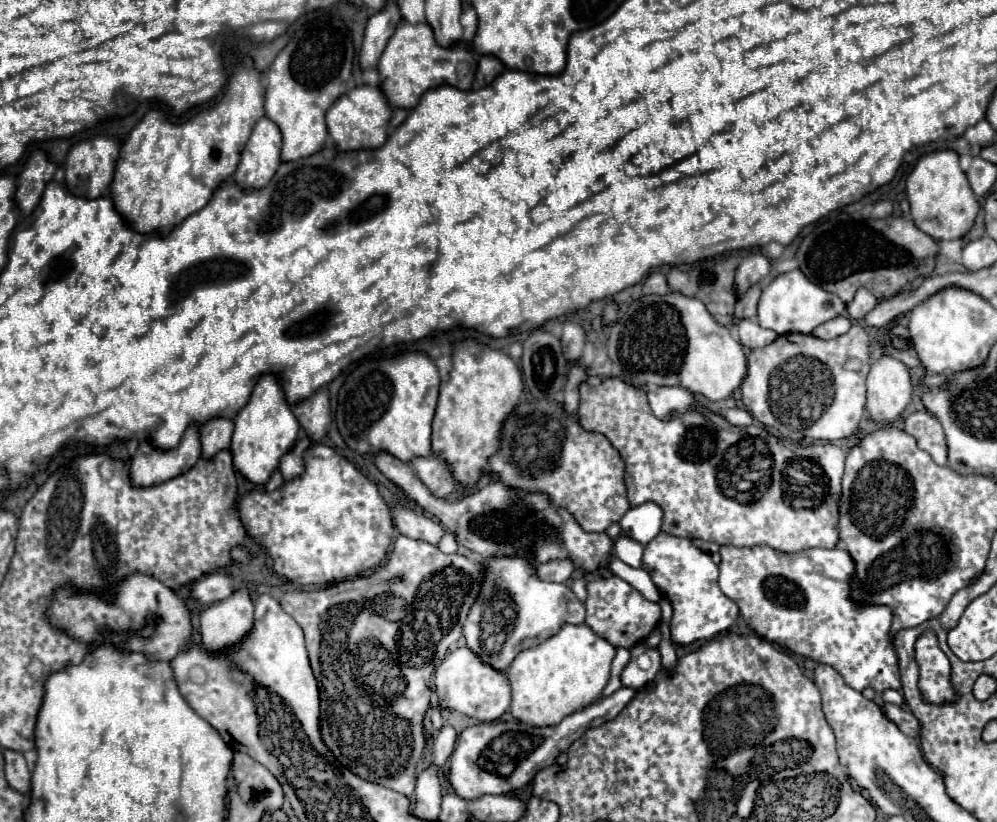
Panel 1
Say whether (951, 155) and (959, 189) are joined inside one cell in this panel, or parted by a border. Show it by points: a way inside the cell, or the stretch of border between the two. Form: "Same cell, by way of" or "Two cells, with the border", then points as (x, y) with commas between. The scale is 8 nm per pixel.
Same cell, by way of (956, 172)

